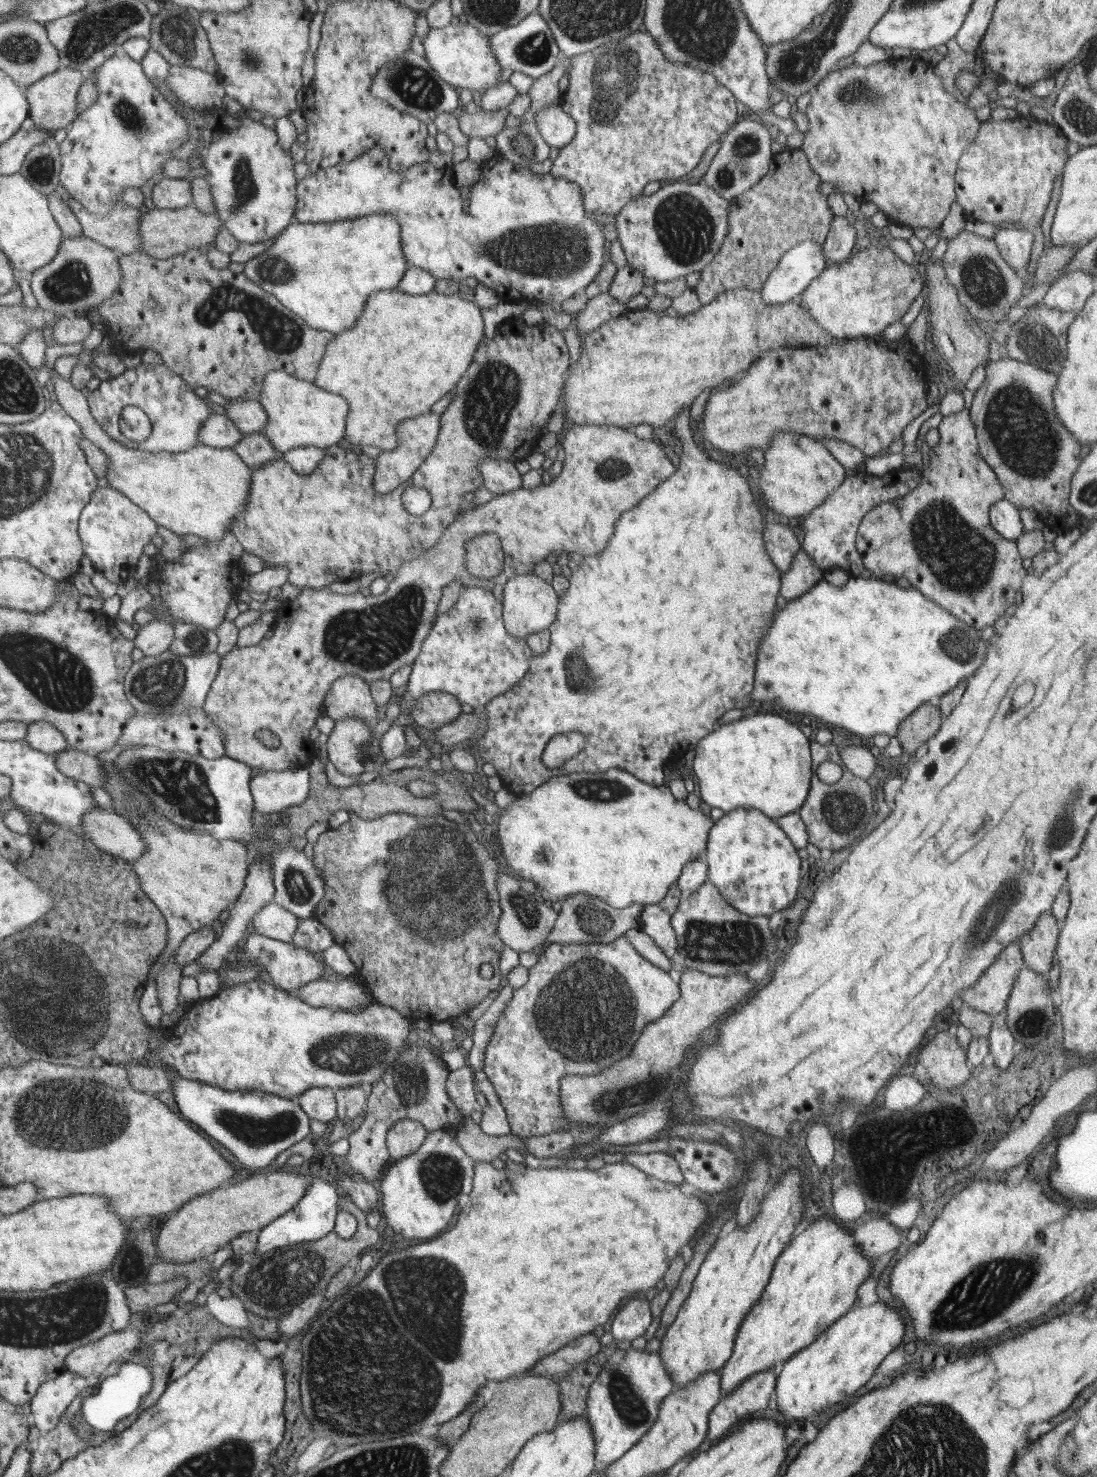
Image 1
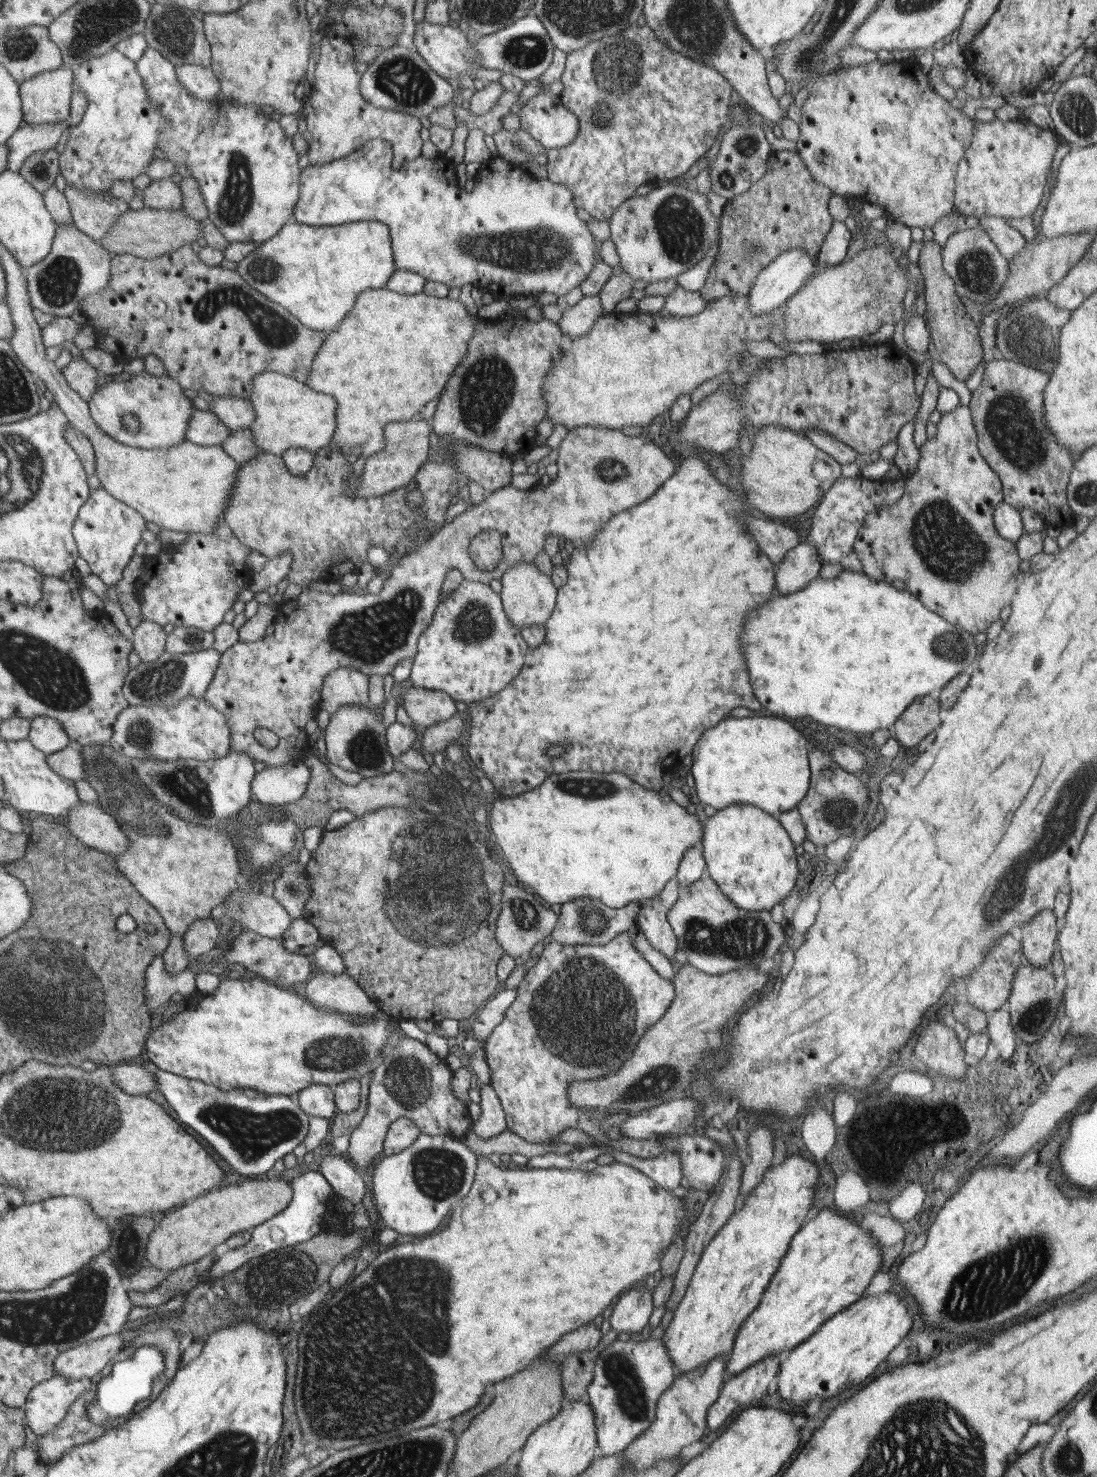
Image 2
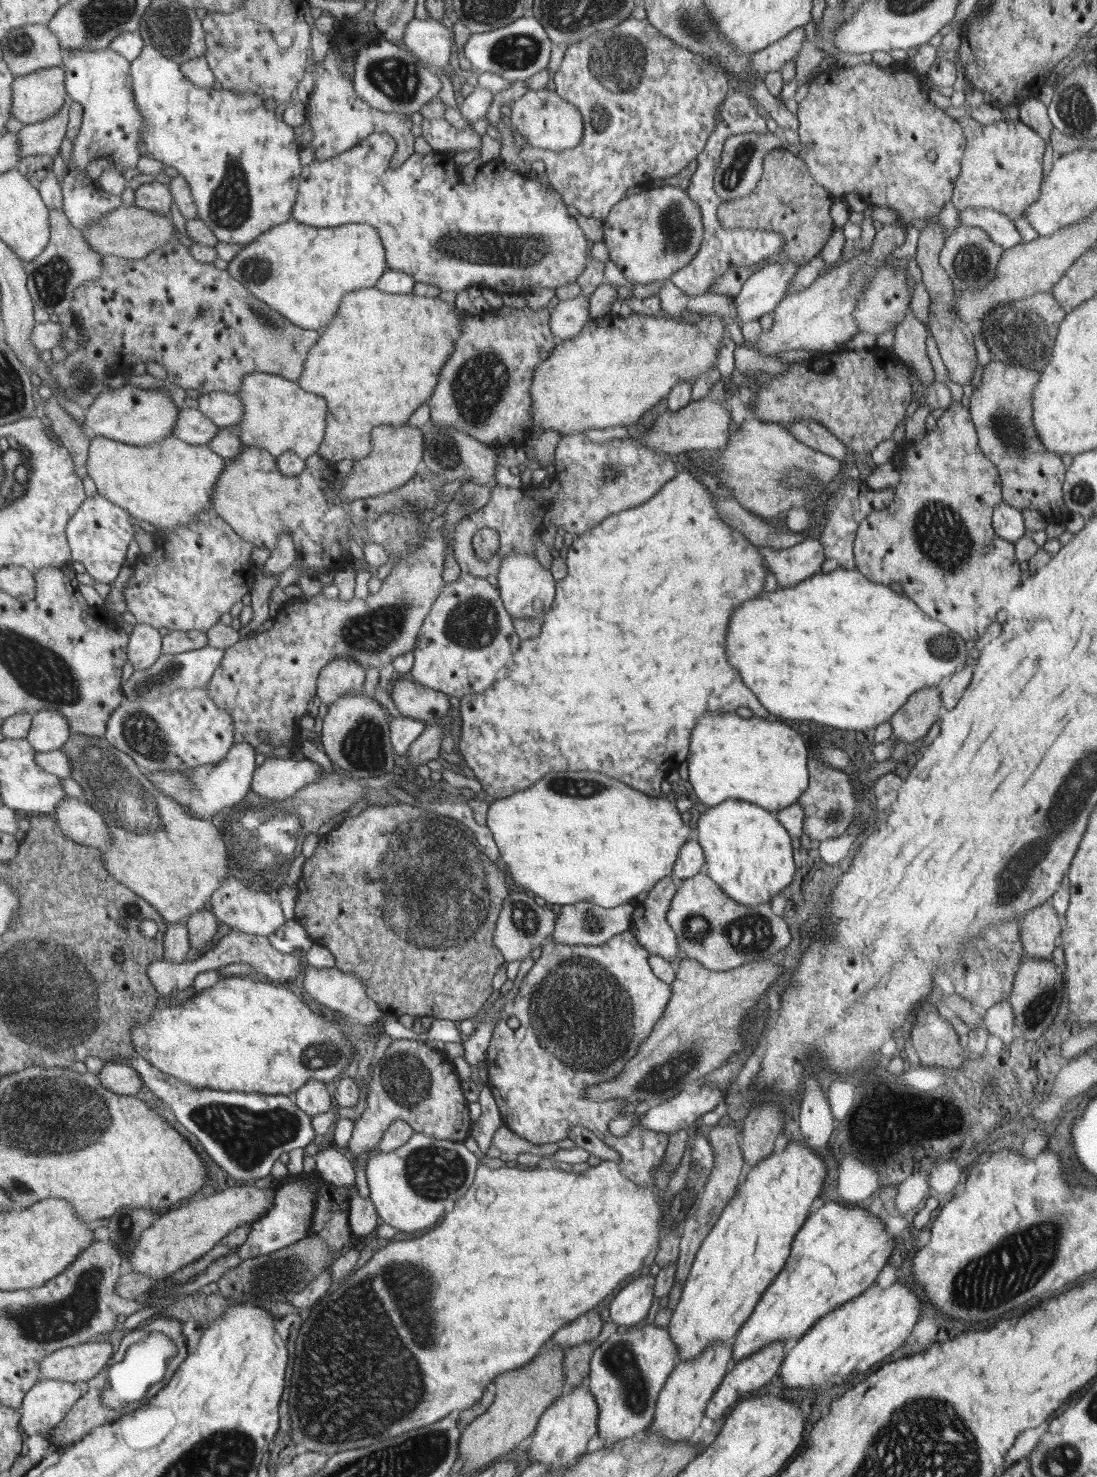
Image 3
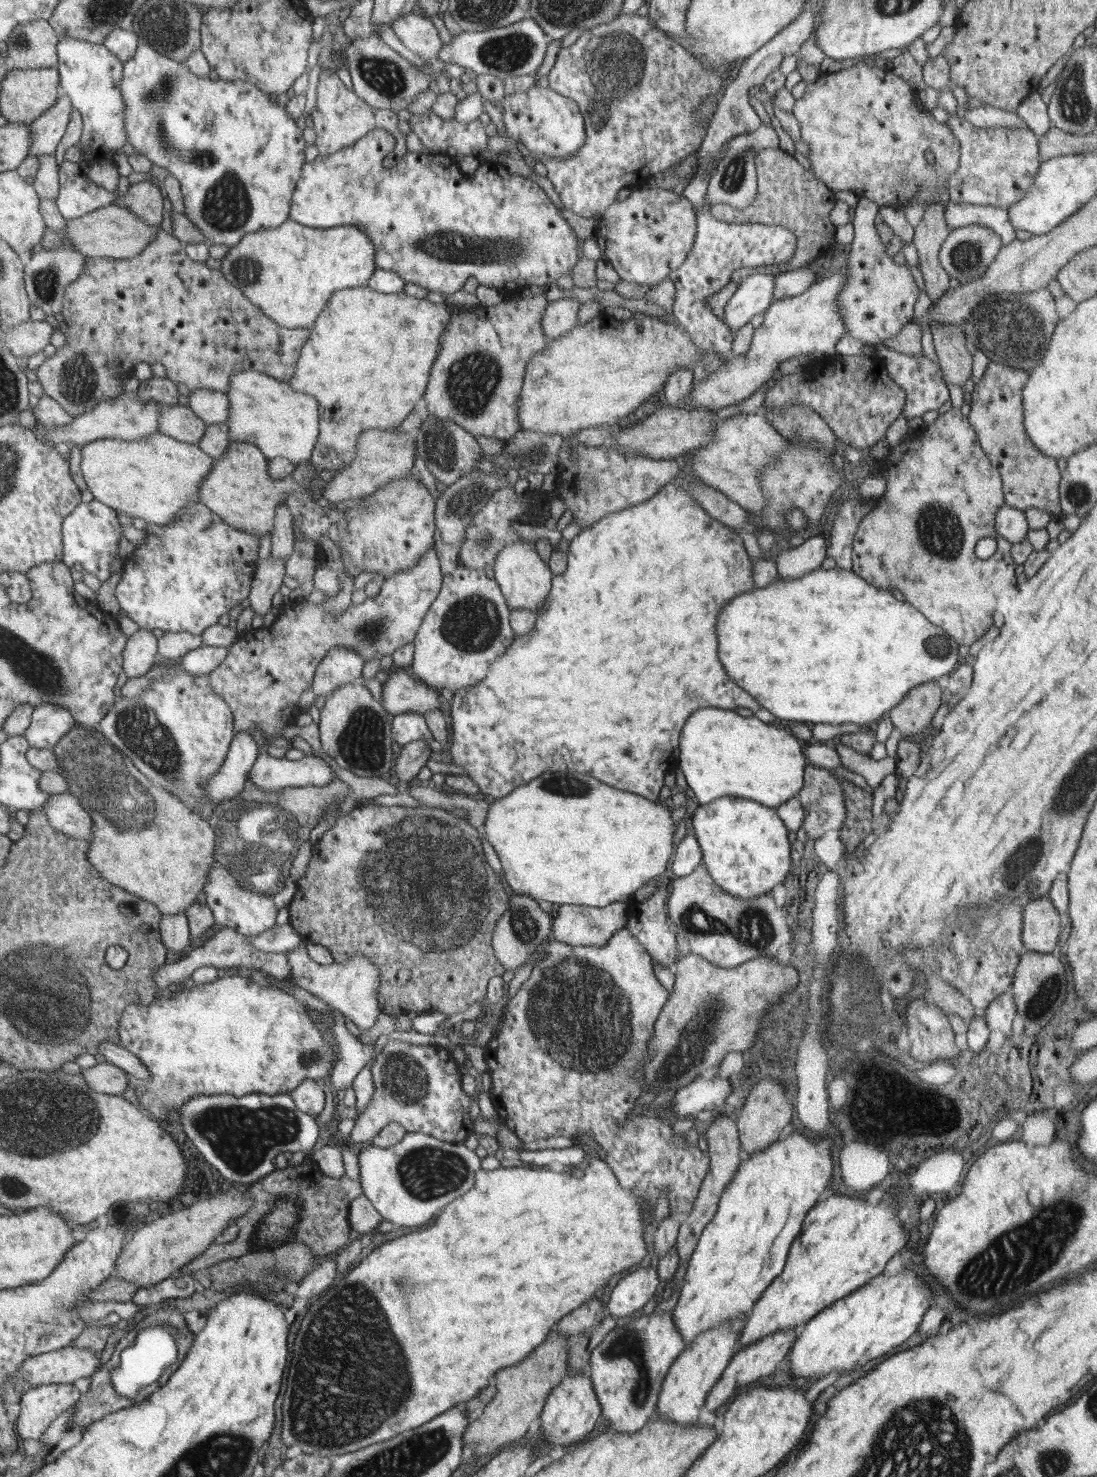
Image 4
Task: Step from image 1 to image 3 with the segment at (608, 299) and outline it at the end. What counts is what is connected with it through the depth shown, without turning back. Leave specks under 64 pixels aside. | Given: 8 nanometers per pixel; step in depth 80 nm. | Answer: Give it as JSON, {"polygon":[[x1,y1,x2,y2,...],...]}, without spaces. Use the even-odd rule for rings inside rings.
{"polygon":[[586,294,559,301,550,314,550,324,557,337,574,338,590,320,590,301]]}

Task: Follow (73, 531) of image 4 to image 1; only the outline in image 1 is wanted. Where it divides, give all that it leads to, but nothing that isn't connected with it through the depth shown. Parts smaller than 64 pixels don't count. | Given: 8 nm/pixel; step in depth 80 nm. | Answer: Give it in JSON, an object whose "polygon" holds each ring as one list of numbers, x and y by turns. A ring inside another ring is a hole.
{"polygon":[[98,487,90,502,82,509,78,520,78,535,85,554,96,568,111,582,124,582,129,576,129,568,138,562,144,546,150,544,158,532,158,523,130,498,112,487]]}

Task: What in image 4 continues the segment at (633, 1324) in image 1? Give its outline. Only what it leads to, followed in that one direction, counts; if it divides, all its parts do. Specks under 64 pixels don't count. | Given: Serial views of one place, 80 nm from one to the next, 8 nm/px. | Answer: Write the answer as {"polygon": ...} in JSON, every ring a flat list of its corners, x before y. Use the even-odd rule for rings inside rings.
{"polygon":[[649,1266,640,1268,630,1274,619,1278,617,1285,611,1288,608,1310,618,1319,624,1316,638,1316,642,1308,650,1302,660,1286,658,1270]]}

